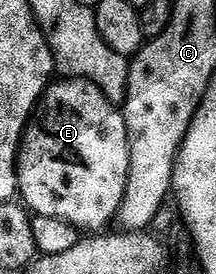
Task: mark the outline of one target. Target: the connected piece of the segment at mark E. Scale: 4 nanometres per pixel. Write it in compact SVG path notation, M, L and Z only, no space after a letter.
M72 76L64 79L66 82L54 81L45 87L45 93L41 95L40 103L32 115L31 121L26 125L25 133L21 135L21 144L17 151L17 192L20 201L34 215L41 218L54 218L57 222L66 222L69 226L74 226L81 232L101 232L105 225L114 221L117 209L121 207L121 200L125 195L125 180L129 175L129 133L125 127L125 115L114 103L103 96L103 92L94 82L89 82L85 78L74 78Z

